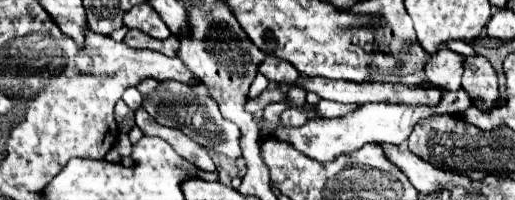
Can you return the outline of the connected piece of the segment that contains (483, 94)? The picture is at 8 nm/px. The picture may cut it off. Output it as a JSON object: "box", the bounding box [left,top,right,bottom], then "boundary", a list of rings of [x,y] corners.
{"box":[463,56,499,112],"boundary":[[[483,56],[465,58],[463,88],[465,88],[465,92],[469,92],[473,106],[477,106],[479,110],[489,112],[497,106],[499,82],[497,82],[497,74],[487,58],[483,58]]]}

